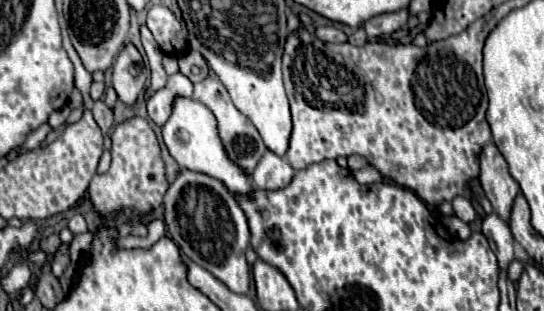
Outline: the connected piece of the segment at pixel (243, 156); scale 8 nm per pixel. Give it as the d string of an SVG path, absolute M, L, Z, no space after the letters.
M204 78L202 82L196 82L194 84L194 94L192 94L192 100L196 102L202 102L214 116L216 116L216 122L218 122L218 134L220 134L220 140L224 144L224 150L228 152L228 158L240 166L244 170L244 174L250 178L252 170L256 168L258 160L262 158L262 154L266 152L266 146L258 134L258 130L254 128L254 124L238 112L238 108L232 104L226 88L222 86L222 82L218 78Z

